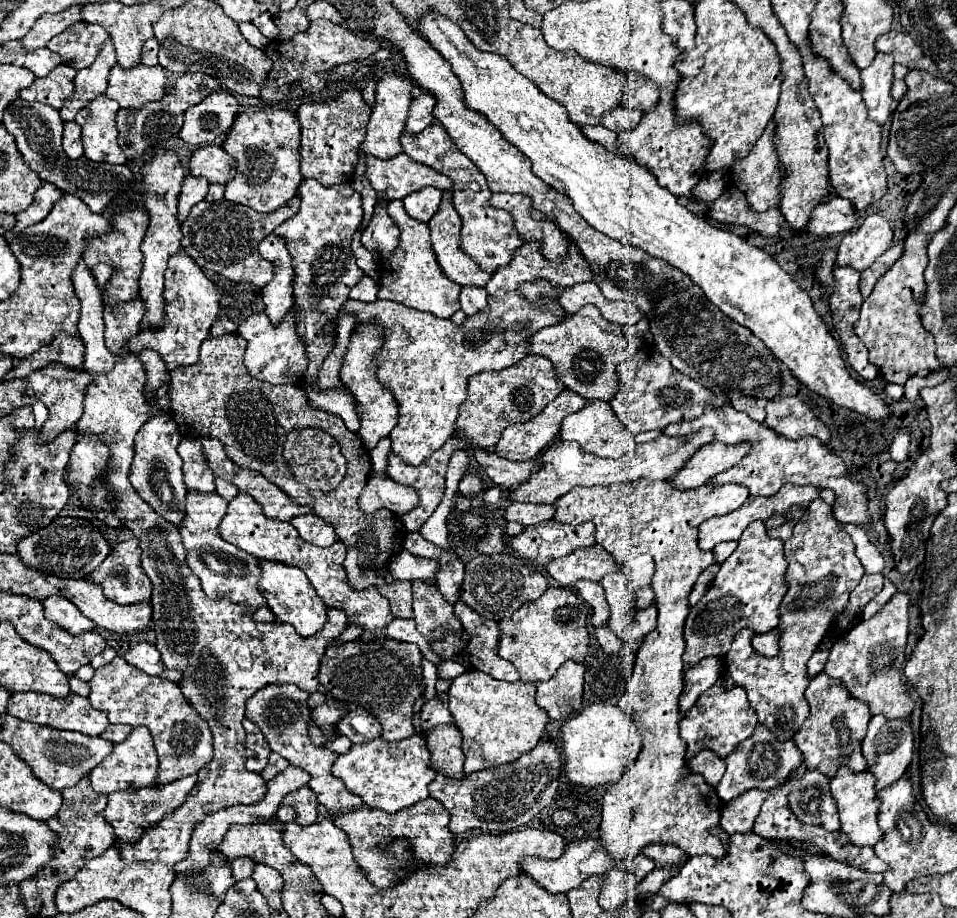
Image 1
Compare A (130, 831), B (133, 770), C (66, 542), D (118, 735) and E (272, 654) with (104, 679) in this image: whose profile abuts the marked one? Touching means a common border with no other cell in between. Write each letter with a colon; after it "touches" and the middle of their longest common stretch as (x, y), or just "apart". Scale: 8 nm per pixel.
A: touches (179, 778)
B: touches (155, 750)
C: apart
D: touches (122, 723)
E: touches (205, 722)

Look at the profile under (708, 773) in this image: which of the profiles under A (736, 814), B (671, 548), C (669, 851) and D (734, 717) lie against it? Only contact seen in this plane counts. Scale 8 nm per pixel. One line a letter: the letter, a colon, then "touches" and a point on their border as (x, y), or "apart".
A: apart
B: touches (699, 774)
C: apart
D: touches (705, 749)

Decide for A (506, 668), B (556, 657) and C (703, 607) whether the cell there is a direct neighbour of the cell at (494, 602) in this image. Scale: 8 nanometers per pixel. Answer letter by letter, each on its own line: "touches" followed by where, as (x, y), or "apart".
A: touches (476, 612)
B: touches (524, 604)
C: apart

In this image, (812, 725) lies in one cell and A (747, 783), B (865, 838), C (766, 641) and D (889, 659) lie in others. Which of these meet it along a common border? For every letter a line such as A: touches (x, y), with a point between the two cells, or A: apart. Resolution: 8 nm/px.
A: touches (798, 749)
B: touches (849, 768)
C: apart
D: touches (849, 691)

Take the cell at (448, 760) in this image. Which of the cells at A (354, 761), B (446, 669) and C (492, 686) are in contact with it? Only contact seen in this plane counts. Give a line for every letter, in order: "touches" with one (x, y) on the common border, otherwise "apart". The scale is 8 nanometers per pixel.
A: touches (430, 755)
B: apart
C: touches (461, 748)

